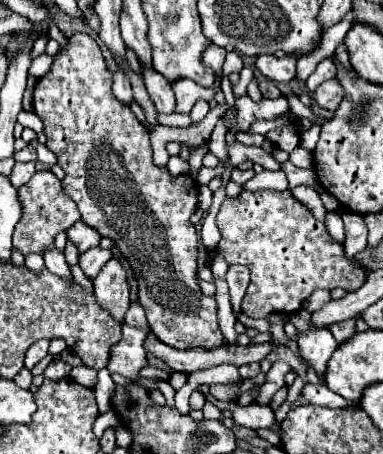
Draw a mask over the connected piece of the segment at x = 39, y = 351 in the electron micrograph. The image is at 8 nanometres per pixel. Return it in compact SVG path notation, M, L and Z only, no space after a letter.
M38 340L38 342L34 342L30 348L28 348L28 352L26 352L26 368L28 370L32 370L46 354L48 354L48 346L50 346L50 340Z

